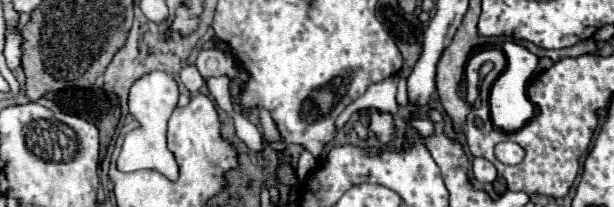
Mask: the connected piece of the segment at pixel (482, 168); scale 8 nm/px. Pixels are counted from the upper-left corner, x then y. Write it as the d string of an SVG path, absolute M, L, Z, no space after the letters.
M475 158L473 162L473 174L479 182L493 182L495 180L495 166L485 158Z

